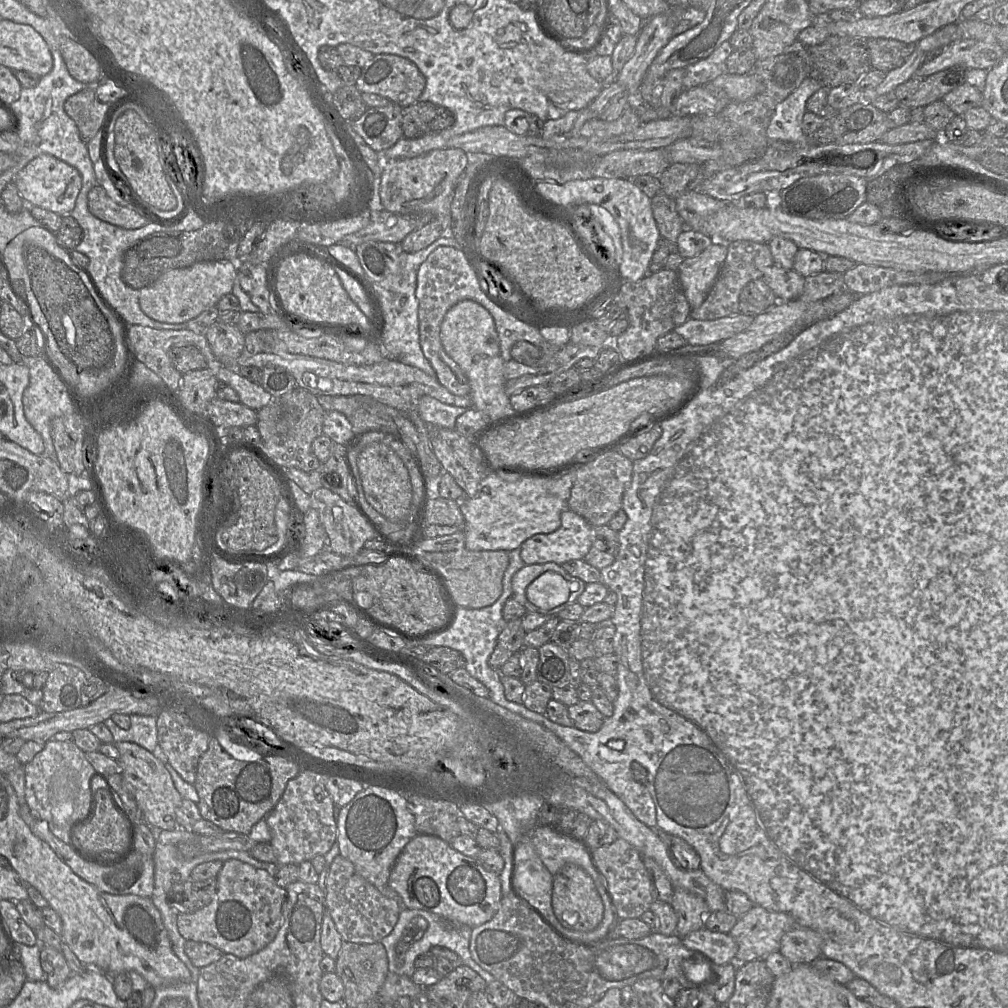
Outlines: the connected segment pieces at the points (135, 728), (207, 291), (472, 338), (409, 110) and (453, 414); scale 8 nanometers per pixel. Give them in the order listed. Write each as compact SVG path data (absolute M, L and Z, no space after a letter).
M130 715L131 726L128 730L120 728L111 718L104 724L113 735L114 742L132 742L151 753L158 745L157 716Z
M229 260L200 261L188 267L175 268L160 275L153 283L139 290L139 304L150 318L163 323L184 323L197 317L204 310L216 306L219 299L232 292L237 278L237 263Z
M472 300L456 303L447 311L441 322L440 339L445 352L468 379L472 407L491 419L486 425L499 425L513 416L509 397L505 393L506 379L503 375L499 338L490 313Z
M417 101L402 108L403 137L419 138L430 132L430 124L437 113L437 105L429 101Z
M423 396L418 401L418 413L430 427L455 429L458 416L466 408L445 404L431 396Z

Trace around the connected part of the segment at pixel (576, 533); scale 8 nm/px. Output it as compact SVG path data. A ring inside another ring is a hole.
M568 508L561 513L560 519L557 530L550 534L536 534L519 547L525 565L548 562L562 565L584 559L591 548L592 526Z

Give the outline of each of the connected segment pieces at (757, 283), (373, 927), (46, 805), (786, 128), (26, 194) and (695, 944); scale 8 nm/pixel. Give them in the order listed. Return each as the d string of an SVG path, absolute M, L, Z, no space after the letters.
M762 279L749 282L741 291L739 297L739 310L741 313L751 316L762 314L778 302L778 299Z
M338 855L332 862L326 879L325 909L331 915L342 940L357 944L373 944L388 936L396 925L400 911L399 904L382 895L378 889L363 878L351 861Z
M52 739L24 766L24 771L25 799L32 814L45 821L58 839L70 844L73 826L88 817L95 806L90 785L96 774L94 767L73 741L59 742Z
M807 77L787 98L780 102L767 128L769 141L787 143L804 142L807 135L802 129L802 119L807 111L808 99L822 87L813 77Z
M49 154L31 160L14 177L13 183L27 206L38 206L60 216L70 215L82 186L79 171L66 162Z
M705 926L682 937L682 942L718 965L734 962L738 951L737 943L729 933L714 932Z

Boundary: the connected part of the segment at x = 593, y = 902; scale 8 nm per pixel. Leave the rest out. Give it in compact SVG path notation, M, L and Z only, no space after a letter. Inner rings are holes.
M566 864L553 876L552 909L563 927L576 931L594 930L601 923L604 913L604 905L593 879L574 864Z

